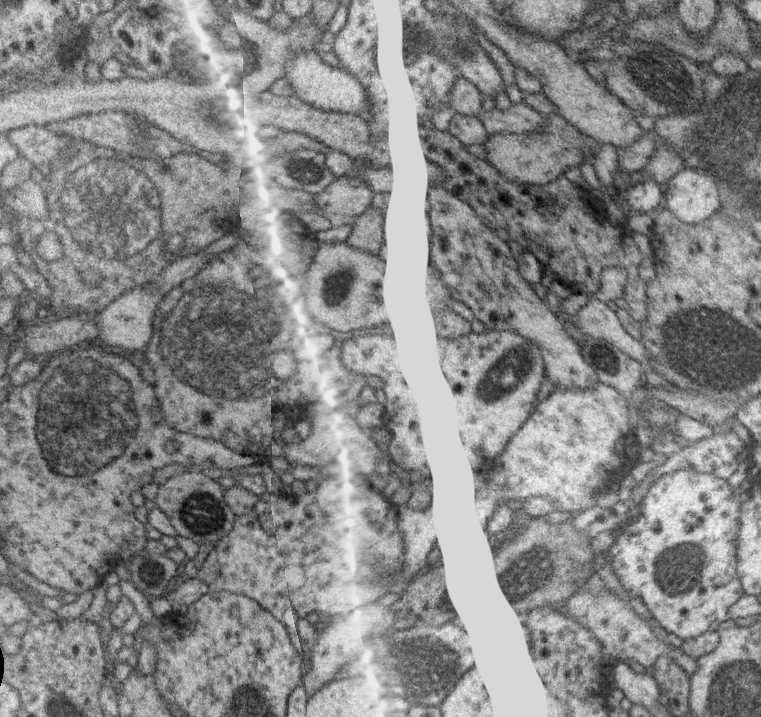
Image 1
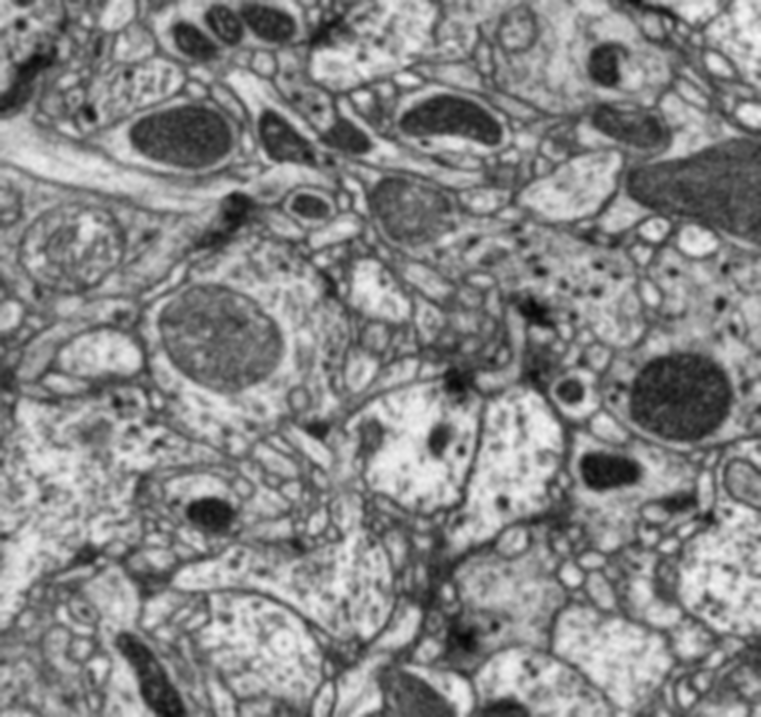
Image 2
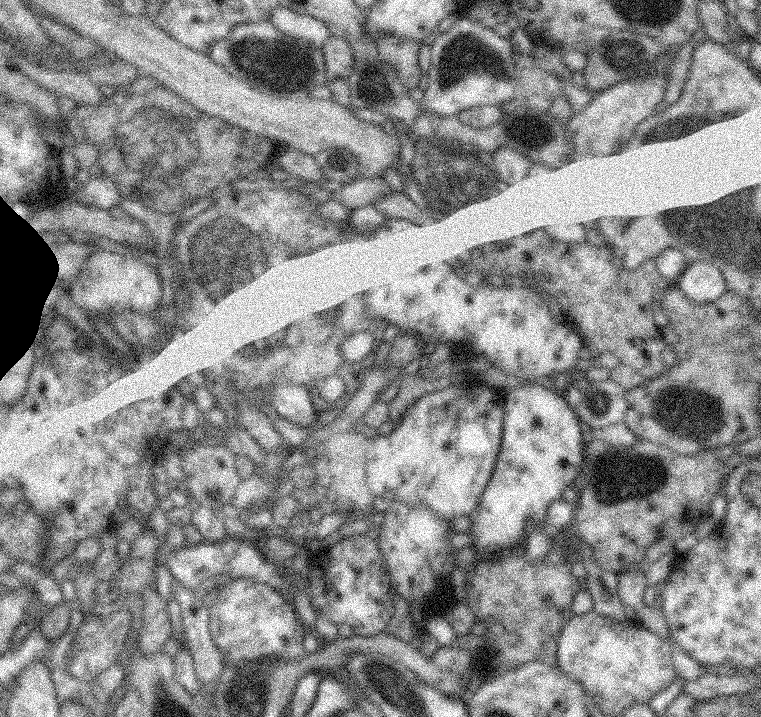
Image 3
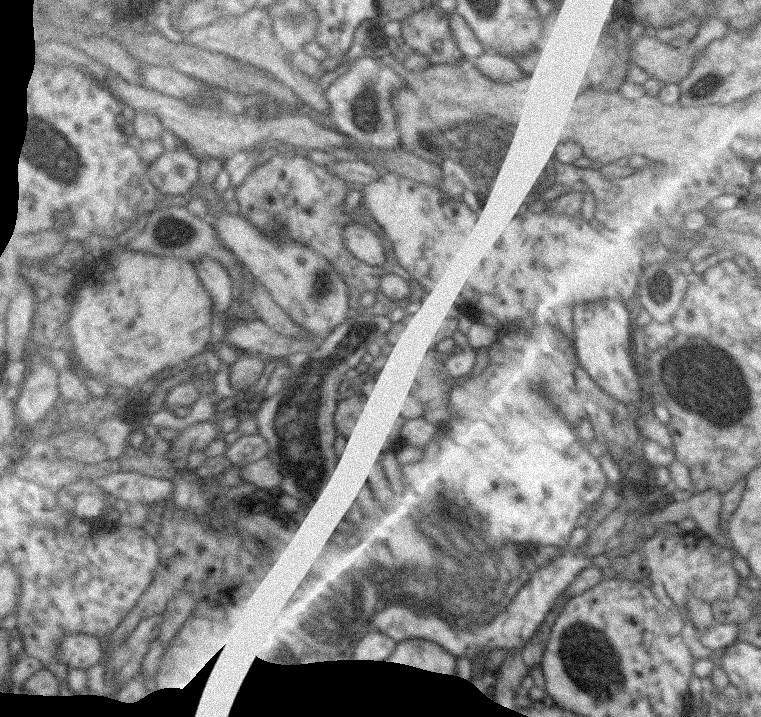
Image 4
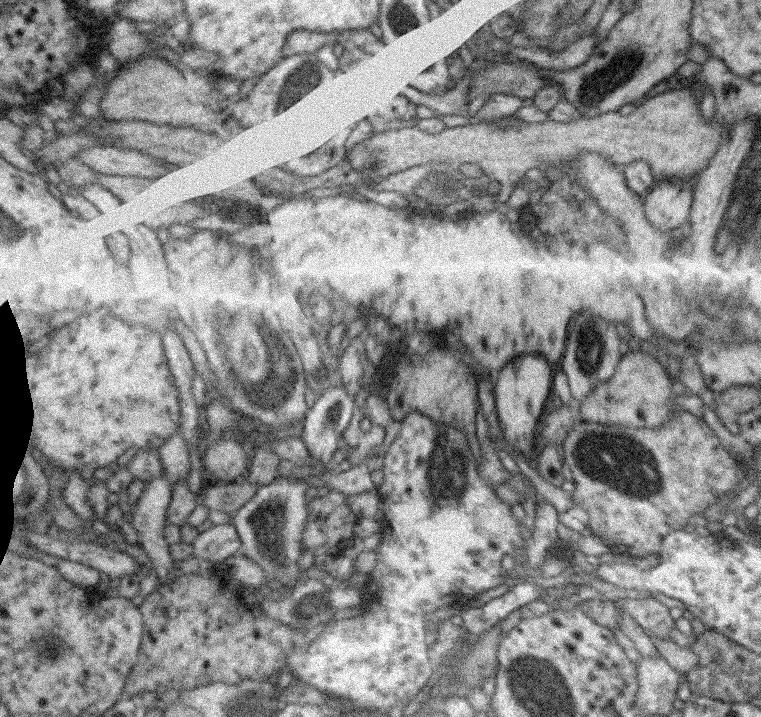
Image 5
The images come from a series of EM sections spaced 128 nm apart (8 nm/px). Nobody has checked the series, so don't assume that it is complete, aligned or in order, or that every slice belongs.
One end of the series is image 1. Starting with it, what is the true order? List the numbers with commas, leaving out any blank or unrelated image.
1, 2, 3, 4, 5

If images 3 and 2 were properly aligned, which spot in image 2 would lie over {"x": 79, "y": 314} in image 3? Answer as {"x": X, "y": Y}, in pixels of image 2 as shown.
{"x": 49, "y": 400}

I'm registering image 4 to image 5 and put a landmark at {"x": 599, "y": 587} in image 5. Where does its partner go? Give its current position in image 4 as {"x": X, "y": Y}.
{"x": 668, "y": 531}

